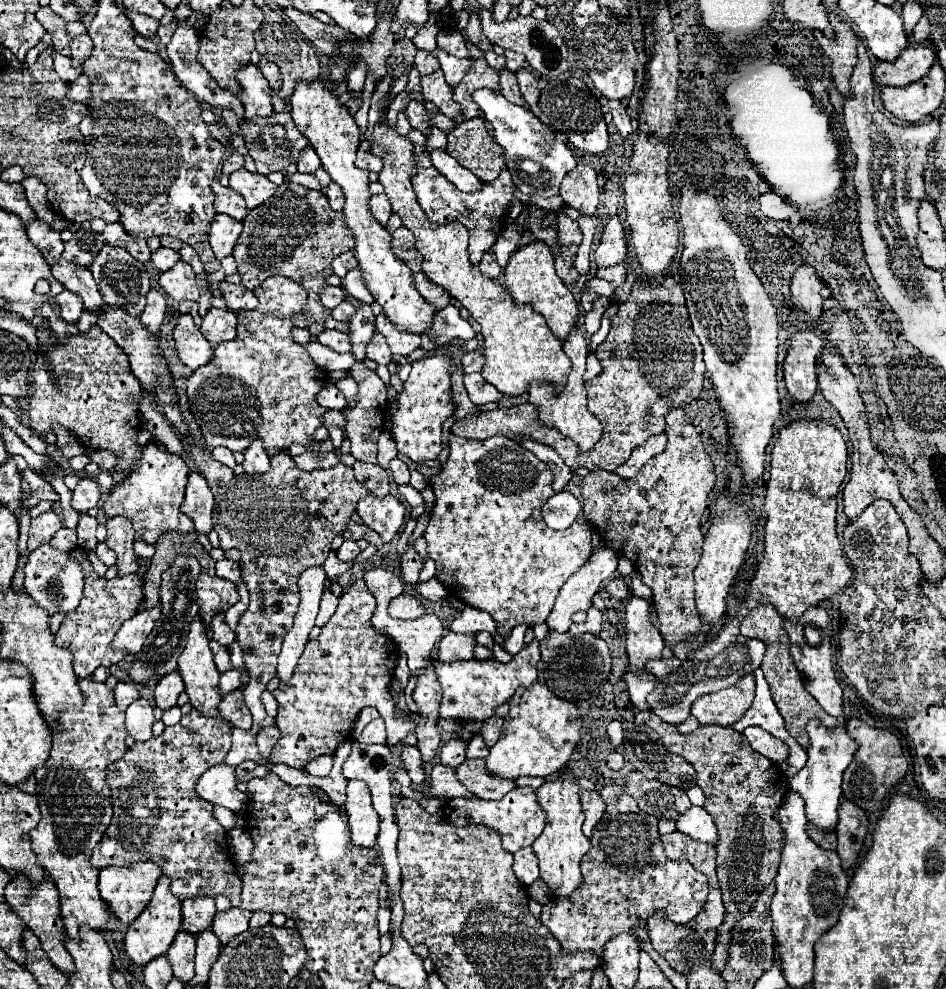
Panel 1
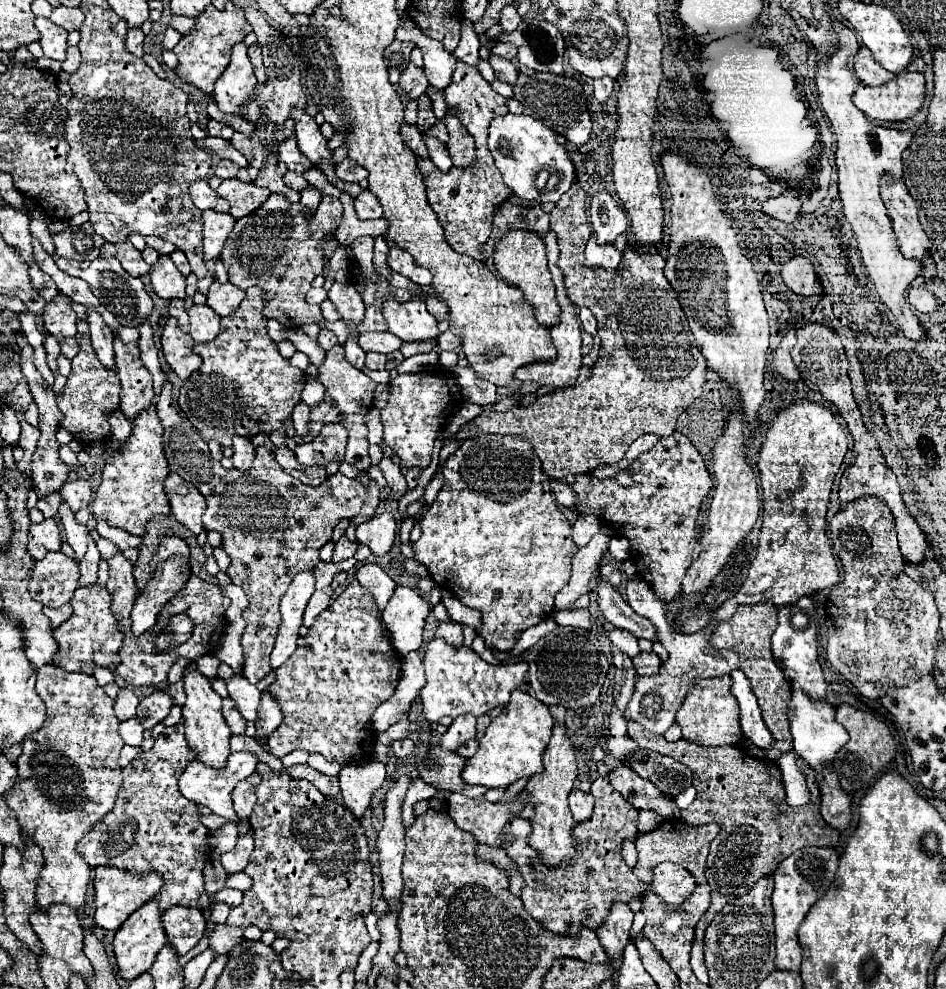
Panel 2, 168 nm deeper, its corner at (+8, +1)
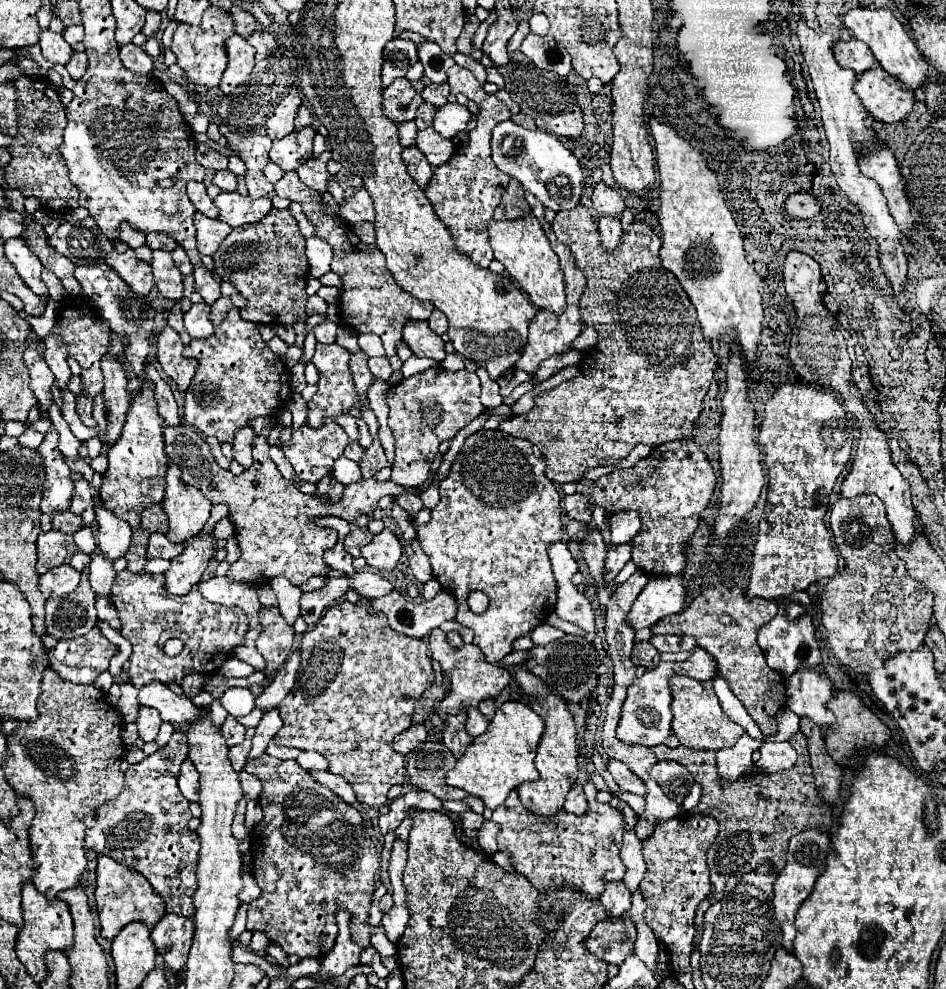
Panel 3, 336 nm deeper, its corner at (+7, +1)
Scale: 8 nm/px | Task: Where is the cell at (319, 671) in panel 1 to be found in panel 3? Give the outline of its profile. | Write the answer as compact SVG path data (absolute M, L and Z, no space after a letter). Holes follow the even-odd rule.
M360 597L358 605L340 601L330 607L320 623L304 633L300 643L300 669L290 695L278 707L284 727L276 733L274 741L284 747L308 749L326 757L328 771L344 777L358 795L358 801L372 807L386 805L388 789L402 785L406 779L404 757L392 749L398 733L412 725L414 703L436 681L428 649L422 639L406 639L392 631L384 615L370 615L370 601Z

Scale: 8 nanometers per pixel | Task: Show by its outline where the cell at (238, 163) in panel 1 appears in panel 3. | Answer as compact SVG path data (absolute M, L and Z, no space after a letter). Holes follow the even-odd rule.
M228 169L218 171L214 175L214 185L218 185L222 191L234 191L236 189L236 175L230 173Z

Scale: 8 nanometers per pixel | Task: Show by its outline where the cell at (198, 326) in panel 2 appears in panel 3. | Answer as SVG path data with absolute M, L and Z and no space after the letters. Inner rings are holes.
M206 303L192 305L190 311L184 313L184 327L190 333L190 337L206 339L206 337L214 335L214 325L210 323L208 315L210 315L210 307Z

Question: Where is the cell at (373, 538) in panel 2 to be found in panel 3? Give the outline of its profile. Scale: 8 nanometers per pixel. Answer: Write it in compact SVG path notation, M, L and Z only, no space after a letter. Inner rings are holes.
M384 529L372 539L370 545L362 547L362 557L378 571L392 571L402 557L402 545L392 531Z

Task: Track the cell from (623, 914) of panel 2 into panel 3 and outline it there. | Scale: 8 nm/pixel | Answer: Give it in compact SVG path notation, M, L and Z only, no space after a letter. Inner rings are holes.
M624 881L606 883L604 893L600 895L600 901L608 911L608 917L620 917L630 909L630 891L624 885Z

